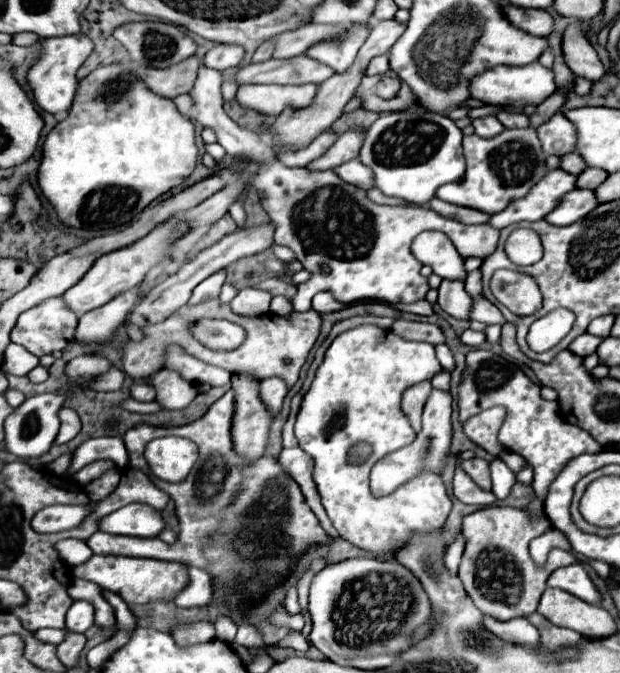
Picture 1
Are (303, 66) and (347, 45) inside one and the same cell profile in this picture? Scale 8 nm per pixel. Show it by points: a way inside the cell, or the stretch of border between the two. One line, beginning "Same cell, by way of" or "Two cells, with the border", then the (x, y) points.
Two cells, with the border (304, 54), (311, 59), (316, 59), (321, 63), (325, 63), (325, 65), (329, 65), (329, 67), (336, 71), (336, 74)

